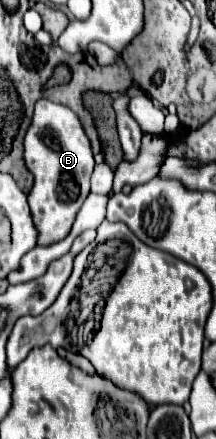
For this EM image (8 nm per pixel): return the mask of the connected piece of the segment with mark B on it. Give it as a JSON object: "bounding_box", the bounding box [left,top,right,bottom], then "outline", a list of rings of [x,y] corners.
{"bounding_box":[24,100,94,244],"outline":[[[38,100],[32,124],[24,138],[24,160],[26,168],[34,174],[34,186],[28,194],[28,204],[38,228],[38,244],[54,244],[68,236],[76,212],[90,192],[94,156],[78,116],[62,104]]]}

